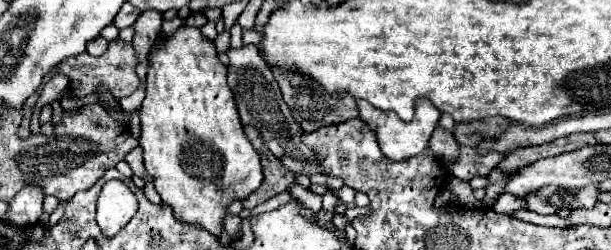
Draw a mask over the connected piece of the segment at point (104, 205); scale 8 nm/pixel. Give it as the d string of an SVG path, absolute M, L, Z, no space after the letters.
M119 180L105 182L97 200L97 222L103 234L117 234L127 224L127 220L135 216L135 212L137 198L131 194L131 190Z

